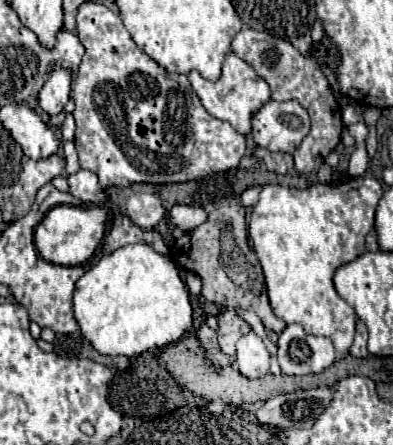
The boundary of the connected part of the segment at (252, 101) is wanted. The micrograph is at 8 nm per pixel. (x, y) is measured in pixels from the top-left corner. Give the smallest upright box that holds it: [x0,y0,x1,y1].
[188,51,270,135]

